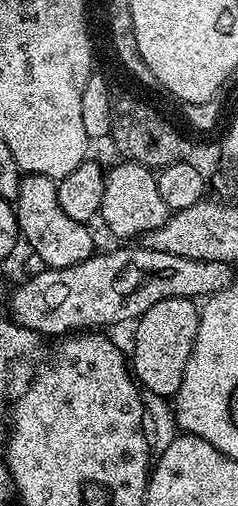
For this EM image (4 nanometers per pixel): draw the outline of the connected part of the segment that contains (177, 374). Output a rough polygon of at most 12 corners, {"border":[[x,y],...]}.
{"border":[[166,298],[135,321],[130,367],[147,393],[179,392],[197,301]]}

